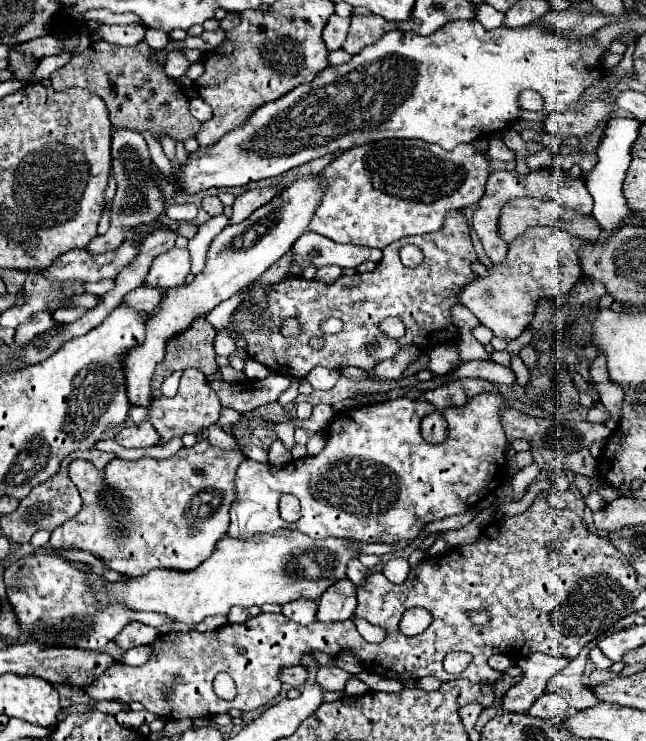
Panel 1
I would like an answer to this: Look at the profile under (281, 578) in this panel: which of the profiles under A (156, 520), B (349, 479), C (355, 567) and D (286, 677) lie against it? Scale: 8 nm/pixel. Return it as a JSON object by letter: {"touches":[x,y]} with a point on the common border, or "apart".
{"A":{"touches":[188,569]},"B":{"touches":[294,529]},"C":{"touches":[347,564]},"D":"apart"}

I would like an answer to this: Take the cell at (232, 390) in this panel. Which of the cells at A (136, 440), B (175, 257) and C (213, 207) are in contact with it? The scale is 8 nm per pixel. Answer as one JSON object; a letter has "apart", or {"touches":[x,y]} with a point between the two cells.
{"A":"apart","B":"apart","C":"apart"}

